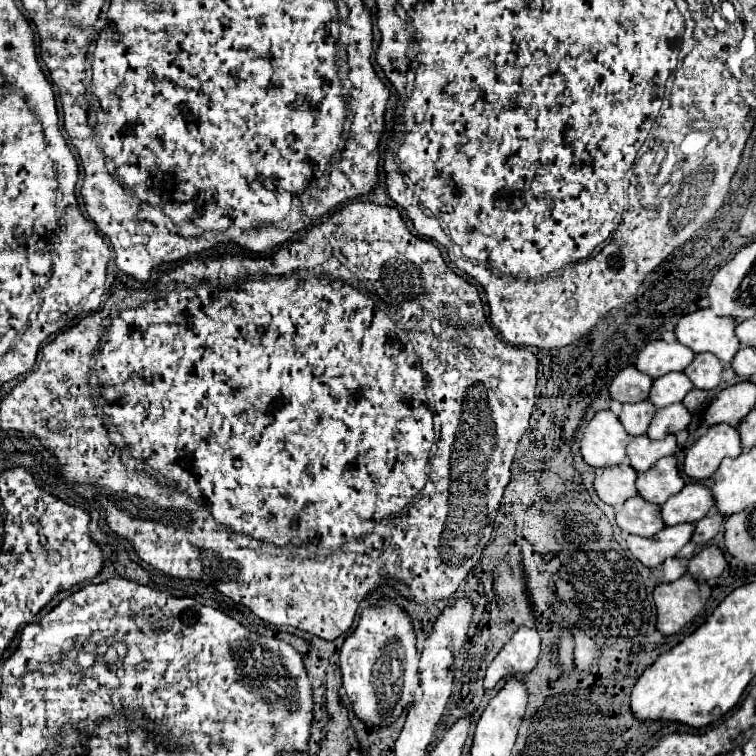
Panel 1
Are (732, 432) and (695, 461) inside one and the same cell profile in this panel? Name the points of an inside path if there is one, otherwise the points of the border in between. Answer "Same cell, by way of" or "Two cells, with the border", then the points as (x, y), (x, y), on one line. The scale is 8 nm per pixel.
Same cell, by way of (713, 445)

